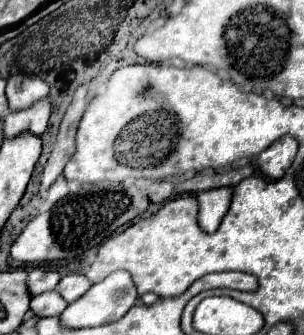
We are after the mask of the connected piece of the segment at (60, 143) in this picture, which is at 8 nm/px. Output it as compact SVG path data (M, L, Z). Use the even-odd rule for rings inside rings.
M80 86L74 94L72 104L68 106L68 110L64 114L64 120L60 124L60 132L56 136L56 144L50 152L48 162L46 162L46 168L42 174L42 186L40 186L42 192L62 174L66 162L72 158L72 154L76 150L76 130L78 130L80 118L84 114L84 108L86 108L86 86Z

